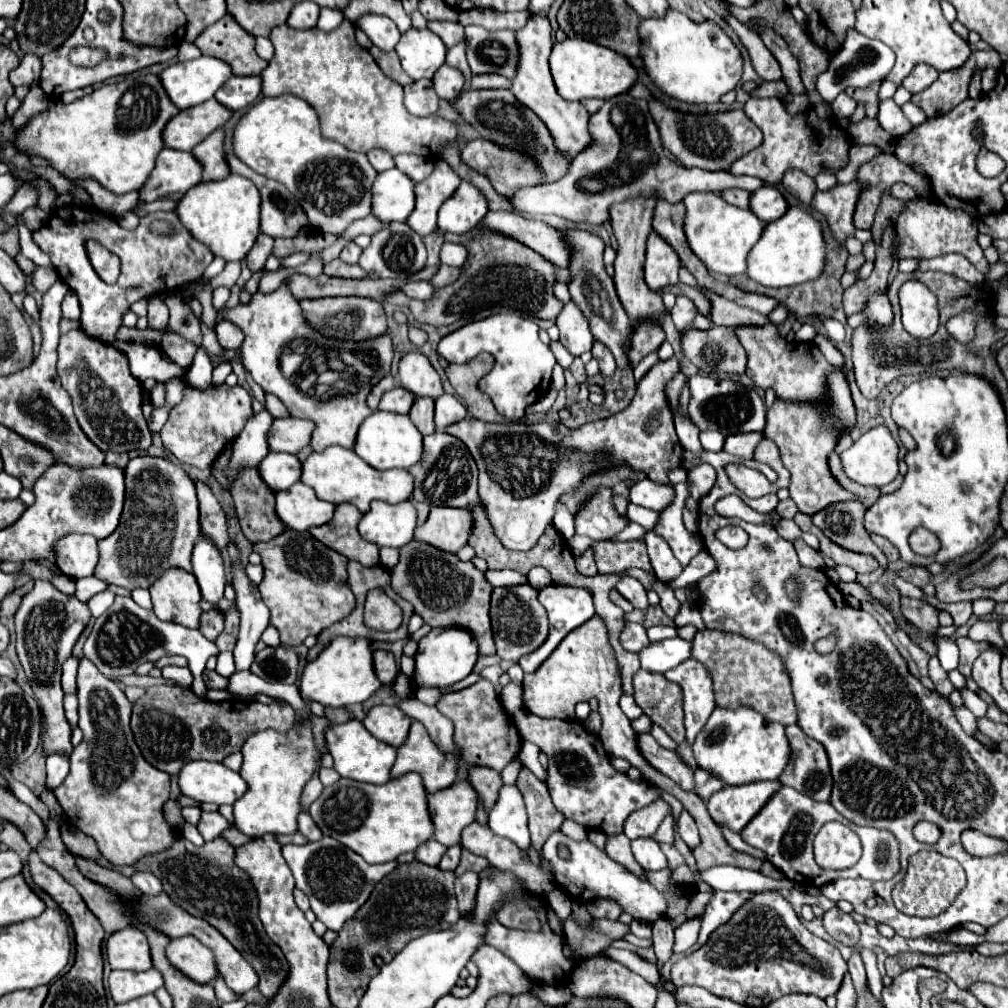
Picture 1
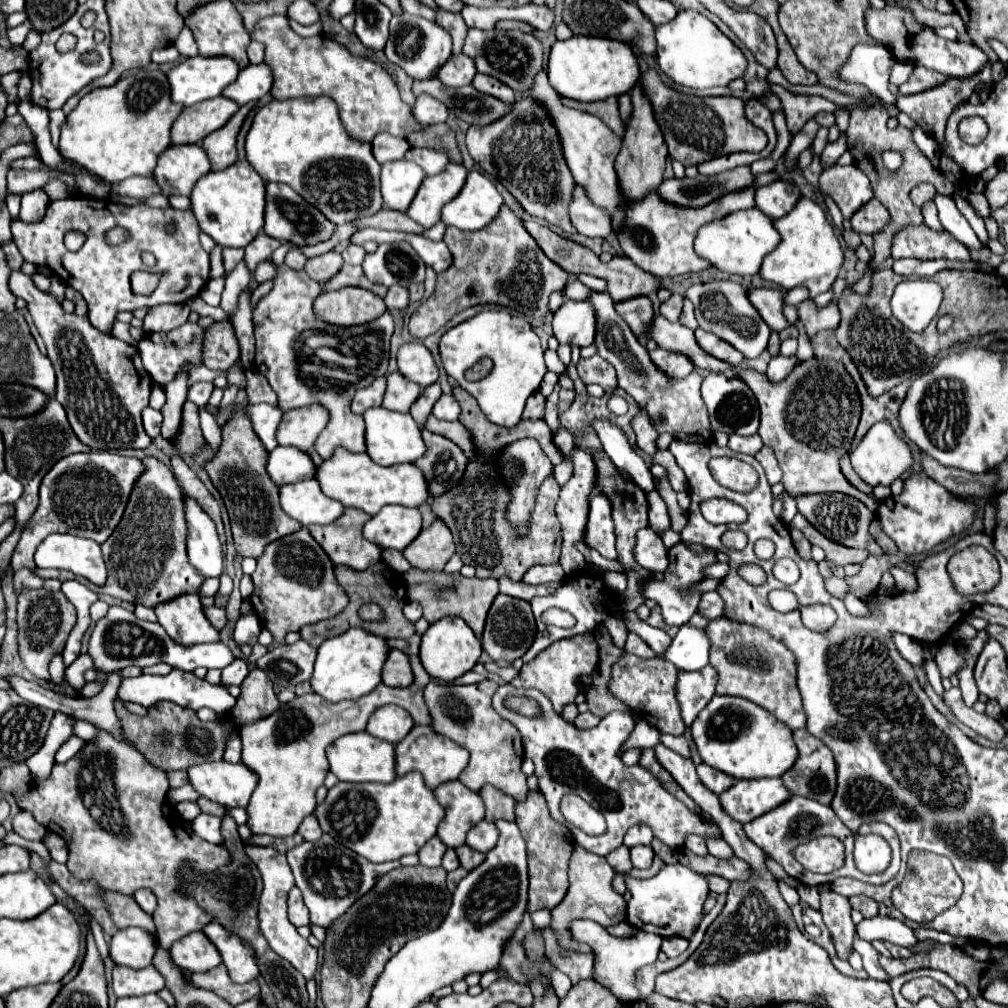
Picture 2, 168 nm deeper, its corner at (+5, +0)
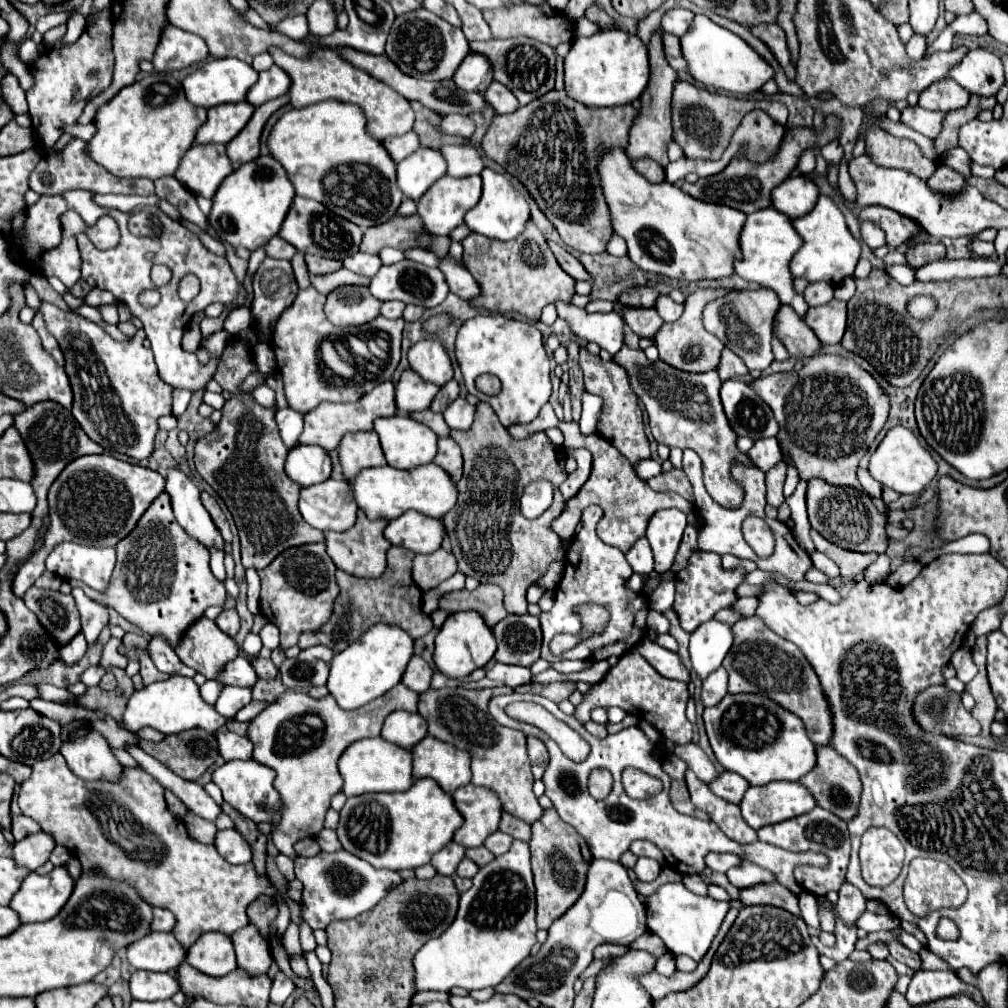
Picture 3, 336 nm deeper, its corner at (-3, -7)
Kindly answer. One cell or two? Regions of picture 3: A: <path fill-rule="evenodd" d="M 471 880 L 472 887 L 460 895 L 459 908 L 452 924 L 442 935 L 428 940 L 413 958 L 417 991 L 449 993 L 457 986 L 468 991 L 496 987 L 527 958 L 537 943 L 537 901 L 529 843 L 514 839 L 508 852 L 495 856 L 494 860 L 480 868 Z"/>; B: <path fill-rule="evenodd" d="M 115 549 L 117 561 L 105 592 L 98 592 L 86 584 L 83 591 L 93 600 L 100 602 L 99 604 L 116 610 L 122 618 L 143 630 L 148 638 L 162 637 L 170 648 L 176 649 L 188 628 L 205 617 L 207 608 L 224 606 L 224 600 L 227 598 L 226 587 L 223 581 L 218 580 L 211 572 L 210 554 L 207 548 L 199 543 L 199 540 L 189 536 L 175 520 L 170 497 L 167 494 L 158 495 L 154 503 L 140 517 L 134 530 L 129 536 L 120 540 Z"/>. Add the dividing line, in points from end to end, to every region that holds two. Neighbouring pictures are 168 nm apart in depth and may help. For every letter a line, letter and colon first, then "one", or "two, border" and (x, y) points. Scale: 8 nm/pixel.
A: one
B: one

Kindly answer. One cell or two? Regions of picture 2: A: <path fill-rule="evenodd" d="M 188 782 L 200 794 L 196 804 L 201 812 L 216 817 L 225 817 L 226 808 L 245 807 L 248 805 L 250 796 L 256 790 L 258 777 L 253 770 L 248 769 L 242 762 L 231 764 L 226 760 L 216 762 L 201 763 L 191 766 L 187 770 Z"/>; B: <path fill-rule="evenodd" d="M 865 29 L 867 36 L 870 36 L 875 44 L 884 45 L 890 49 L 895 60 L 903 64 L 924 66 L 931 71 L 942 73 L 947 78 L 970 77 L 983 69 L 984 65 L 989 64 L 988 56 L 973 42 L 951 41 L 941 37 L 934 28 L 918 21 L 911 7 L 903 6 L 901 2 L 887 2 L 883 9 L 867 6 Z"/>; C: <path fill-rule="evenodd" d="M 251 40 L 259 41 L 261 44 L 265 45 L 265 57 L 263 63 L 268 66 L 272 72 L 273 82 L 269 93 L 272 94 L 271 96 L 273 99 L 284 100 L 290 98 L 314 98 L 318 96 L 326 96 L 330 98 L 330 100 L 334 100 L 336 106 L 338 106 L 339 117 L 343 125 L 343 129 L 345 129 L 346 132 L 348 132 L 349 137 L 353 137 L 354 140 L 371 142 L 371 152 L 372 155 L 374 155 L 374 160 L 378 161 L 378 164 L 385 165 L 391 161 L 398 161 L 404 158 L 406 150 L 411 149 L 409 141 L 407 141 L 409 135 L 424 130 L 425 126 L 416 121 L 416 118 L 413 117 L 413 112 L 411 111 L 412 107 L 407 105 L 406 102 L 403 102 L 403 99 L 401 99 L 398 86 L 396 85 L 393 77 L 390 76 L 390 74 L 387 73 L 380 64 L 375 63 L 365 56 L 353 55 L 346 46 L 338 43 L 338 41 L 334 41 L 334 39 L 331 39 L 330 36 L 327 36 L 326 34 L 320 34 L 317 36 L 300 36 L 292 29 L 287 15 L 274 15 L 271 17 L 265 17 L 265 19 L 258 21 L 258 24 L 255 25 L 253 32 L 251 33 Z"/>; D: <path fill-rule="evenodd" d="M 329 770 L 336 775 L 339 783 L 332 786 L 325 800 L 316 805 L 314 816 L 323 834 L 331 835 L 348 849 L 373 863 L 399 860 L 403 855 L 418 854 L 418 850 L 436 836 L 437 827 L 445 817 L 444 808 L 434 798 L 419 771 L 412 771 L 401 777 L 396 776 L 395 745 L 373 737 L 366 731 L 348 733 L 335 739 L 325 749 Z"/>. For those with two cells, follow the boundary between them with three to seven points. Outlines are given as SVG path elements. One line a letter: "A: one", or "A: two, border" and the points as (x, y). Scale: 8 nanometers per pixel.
A: two, border (200, 796), (218, 802), (225, 808)
B: one
C: two, border (406, 139), (395, 136), (387, 131), (382, 131), (371, 142)
D: two, border (396, 778), (385, 783), (375, 781), (339, 782)

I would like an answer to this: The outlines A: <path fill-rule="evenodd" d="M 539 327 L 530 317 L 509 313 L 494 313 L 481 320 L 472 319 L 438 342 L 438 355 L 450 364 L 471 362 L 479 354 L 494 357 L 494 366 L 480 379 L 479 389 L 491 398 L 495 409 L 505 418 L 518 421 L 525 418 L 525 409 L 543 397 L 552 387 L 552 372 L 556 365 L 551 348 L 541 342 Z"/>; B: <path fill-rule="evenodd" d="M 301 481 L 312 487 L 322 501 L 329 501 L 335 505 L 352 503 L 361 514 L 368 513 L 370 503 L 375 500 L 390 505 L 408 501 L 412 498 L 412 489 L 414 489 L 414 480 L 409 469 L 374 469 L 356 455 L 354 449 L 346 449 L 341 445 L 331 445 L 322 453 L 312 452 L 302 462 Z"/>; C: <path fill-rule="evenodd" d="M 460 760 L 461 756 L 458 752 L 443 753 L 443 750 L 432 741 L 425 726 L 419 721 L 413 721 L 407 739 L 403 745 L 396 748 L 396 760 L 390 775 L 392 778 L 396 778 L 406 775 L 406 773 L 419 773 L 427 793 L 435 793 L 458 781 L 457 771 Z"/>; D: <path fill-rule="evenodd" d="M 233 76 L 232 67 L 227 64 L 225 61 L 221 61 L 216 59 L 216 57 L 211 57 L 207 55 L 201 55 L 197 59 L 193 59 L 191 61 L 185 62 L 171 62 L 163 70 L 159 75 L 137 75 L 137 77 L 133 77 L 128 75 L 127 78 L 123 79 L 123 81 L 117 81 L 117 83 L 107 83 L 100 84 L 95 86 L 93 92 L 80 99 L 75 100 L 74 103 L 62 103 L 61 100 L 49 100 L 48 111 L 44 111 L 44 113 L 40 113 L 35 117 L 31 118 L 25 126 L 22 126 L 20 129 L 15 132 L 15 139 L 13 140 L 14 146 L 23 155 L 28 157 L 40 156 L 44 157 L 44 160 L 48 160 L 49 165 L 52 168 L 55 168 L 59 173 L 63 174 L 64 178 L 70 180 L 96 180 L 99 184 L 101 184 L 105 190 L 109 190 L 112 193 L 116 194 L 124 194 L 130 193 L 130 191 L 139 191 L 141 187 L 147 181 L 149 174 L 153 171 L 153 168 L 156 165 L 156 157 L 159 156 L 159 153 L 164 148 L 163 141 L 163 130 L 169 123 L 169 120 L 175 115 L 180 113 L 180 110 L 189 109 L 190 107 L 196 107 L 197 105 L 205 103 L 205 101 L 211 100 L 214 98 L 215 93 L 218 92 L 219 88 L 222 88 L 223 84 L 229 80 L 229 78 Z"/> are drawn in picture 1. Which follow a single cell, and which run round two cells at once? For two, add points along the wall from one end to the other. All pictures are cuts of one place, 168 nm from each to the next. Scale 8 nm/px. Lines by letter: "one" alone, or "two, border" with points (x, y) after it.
A: one
B: one
C: one
D: two, border (159, 75), (164, 91), (179, 110)

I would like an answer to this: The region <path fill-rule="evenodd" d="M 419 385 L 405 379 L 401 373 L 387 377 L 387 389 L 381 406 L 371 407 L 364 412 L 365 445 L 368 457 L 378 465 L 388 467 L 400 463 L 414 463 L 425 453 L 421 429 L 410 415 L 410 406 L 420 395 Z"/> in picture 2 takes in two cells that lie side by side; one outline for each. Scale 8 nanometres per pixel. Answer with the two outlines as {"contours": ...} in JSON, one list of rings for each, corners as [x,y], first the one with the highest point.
{"contours":[[[[392,373],[387,377],[387,389],[381,407],[400,413],[407,413],[410,406],[420,395],[419,385],[405,379],[401,373]]],[[[371,407],[363,414],[365,422],[365,445],[368,457],[378,465],[388,467],[400,463],[414,463],[425,453],[421,429],[407,413],[392,411],[385,407]]]]}

